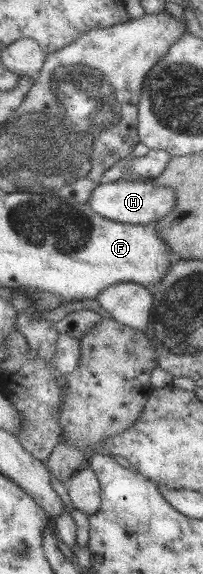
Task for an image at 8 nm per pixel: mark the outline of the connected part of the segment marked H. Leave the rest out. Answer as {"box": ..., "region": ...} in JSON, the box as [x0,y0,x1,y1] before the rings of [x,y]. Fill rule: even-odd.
{"box":[87,179,174,225],"region":[[[124,179],[123,181],[103,182],[95,186],[91,191],[87,205],[93,214],[101,215],[101,217],[117,221],[117,223],[148,225],[163,216],[167,216],[173,203],[174,196],[168,187],[159,187],[151,179]]]}

